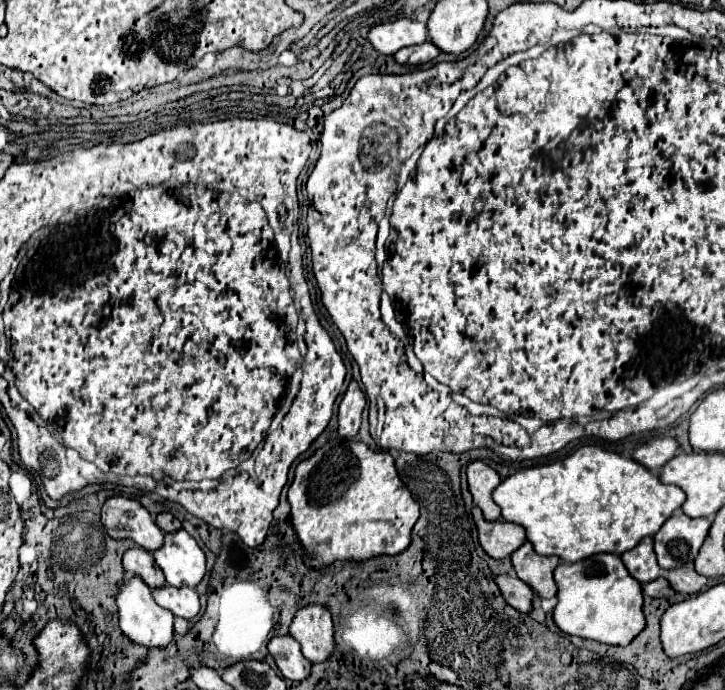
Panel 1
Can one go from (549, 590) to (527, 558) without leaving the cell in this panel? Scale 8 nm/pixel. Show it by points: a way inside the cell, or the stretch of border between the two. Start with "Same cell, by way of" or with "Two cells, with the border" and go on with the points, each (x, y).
Same cell, by way of (534, 578)

